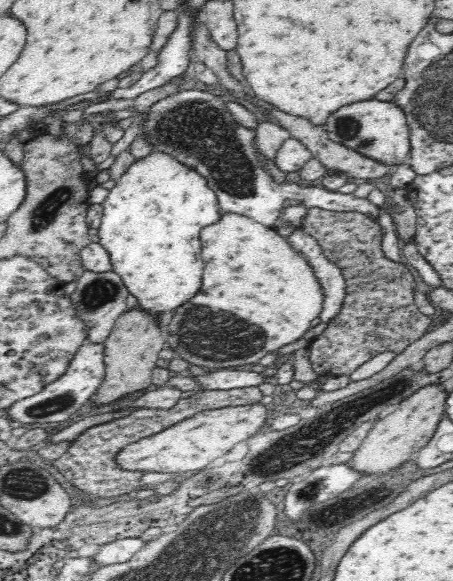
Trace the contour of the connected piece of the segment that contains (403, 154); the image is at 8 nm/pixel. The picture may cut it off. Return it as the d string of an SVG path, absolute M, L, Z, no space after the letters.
M365 100L343 106L335 112L335 116L327 118L324 124L328 137L347 148L356 150L379 163L396 168L407 164L410 156L410 130L406 114L399 105L384 100Z

